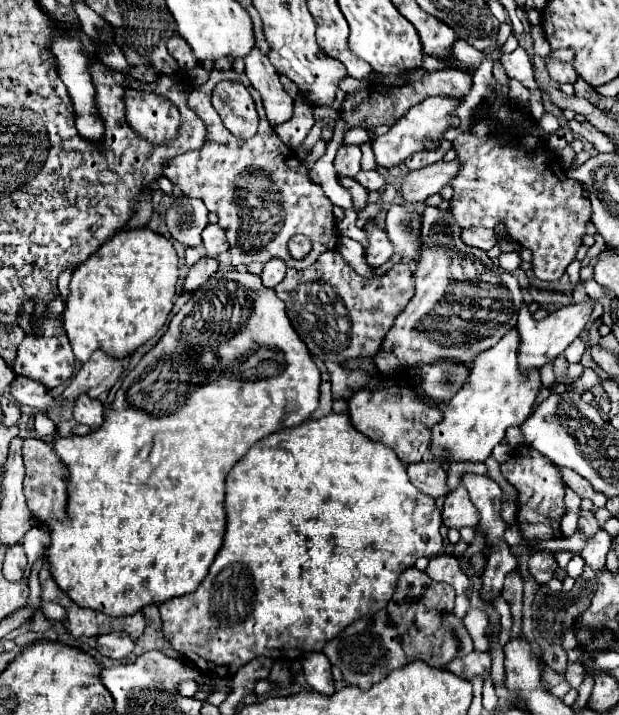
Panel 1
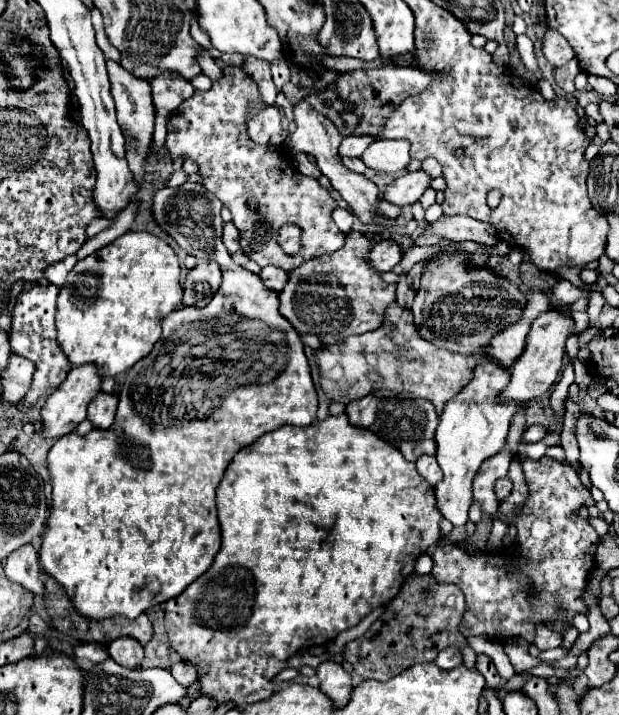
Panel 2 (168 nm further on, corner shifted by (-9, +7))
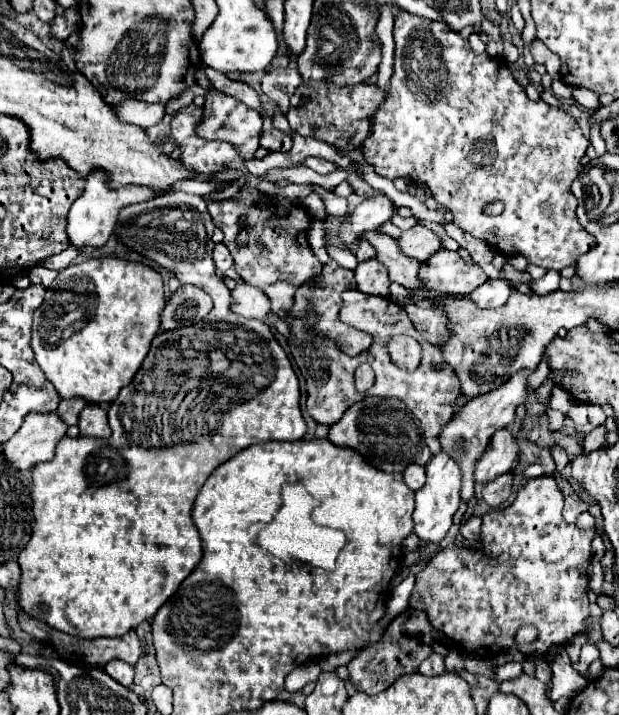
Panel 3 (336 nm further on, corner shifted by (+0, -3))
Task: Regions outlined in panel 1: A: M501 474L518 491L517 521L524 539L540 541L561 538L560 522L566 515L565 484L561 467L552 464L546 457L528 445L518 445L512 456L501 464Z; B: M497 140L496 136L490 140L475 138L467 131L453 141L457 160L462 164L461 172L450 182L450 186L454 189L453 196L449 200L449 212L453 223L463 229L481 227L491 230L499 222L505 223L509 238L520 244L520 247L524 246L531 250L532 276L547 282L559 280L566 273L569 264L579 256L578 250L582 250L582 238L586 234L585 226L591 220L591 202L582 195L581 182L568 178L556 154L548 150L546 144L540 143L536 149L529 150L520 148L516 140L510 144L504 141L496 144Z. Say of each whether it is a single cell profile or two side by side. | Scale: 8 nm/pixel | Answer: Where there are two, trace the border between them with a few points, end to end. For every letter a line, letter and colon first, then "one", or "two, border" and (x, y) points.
A: one
B: one

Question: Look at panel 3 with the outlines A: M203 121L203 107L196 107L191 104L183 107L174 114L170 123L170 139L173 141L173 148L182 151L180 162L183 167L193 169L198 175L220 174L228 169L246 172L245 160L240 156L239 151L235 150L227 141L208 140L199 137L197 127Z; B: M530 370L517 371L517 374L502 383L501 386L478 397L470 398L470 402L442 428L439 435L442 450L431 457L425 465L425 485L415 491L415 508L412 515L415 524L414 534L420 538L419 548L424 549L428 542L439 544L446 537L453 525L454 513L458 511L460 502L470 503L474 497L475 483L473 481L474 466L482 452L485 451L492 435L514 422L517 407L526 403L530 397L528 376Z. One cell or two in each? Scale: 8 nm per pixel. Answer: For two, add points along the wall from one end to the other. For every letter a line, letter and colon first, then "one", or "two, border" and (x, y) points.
A: one
B: two, border (442, 450), (456, 461), (461, 470), (461, 500)

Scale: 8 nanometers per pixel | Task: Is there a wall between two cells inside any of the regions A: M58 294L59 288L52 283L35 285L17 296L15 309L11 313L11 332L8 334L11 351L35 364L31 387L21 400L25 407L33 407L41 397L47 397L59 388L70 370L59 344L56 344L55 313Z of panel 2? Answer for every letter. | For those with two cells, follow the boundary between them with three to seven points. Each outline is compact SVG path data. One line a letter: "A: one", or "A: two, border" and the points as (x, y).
A: one

